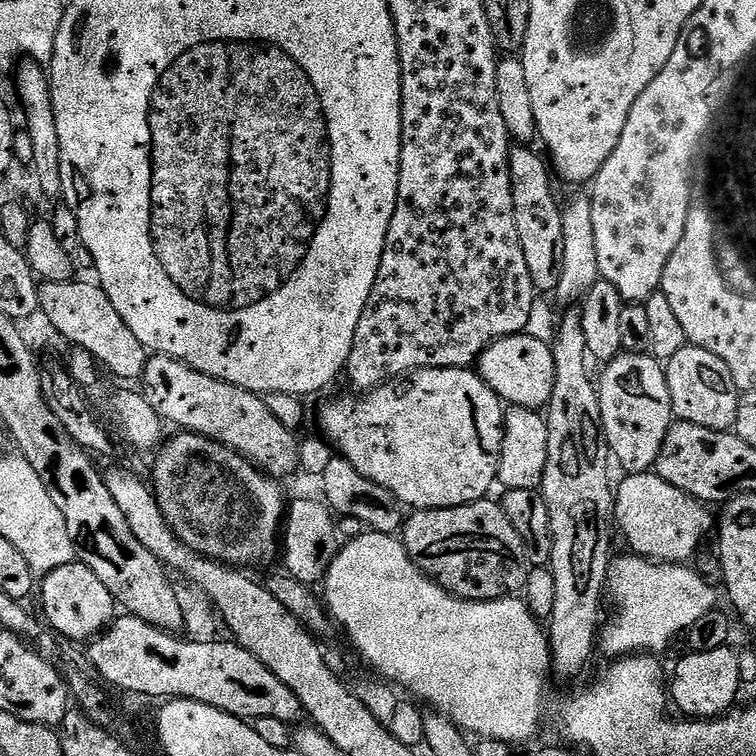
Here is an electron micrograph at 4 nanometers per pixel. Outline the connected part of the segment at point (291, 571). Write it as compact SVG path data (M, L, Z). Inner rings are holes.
M296 500L287 505L282 525L282 565L287 575L298 583L316 586L328 575L328 568L334 562L342 547L342 540L336 537L337 517L327 504L316 500Z

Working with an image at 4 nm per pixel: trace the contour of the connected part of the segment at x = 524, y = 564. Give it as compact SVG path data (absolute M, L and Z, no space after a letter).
M492 498L475 500L472 504L463 504L462 506L454 506L453 508L422 508L413 511L411 515L405 519L402 529L402 539L404 548L408 551L408 556L430 577L438 586L445 588L452 596L457 596L459 600L507 600L516 598L521 595L528 581L528 573L530 571L530 553L528 544L522 538L522 534L518 534L518 530L514 530L514 526L510 522L510 518L506 518L503 503L492 501Z

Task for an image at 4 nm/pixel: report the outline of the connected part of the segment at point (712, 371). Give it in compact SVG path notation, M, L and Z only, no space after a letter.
M686 346L666 362L666 371L672 414L677 421L719 432L727 432L735 425L741 392L722 358L710 354L710 350Z

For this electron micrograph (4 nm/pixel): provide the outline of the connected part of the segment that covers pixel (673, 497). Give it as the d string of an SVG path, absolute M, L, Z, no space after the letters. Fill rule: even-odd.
M651 471L637 472L623 477L621 484L617 483L614 488L614 524L624 535L624 540L629 544L635 555L642 556L646 560L659 562L661 564L684 564L700 548L704 535L713 531L714 516L701 501L687 496L682 490L670 486L662 477L653 474Z

